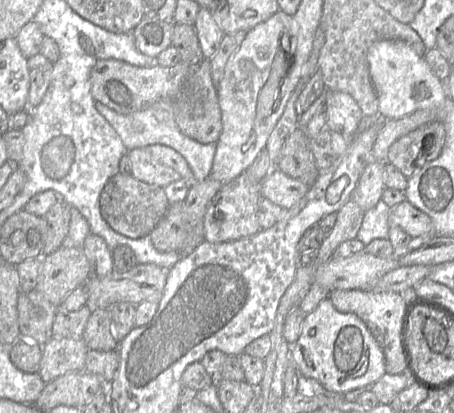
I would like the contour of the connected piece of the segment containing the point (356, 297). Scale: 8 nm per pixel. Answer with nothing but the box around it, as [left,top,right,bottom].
[328,290,412,376]

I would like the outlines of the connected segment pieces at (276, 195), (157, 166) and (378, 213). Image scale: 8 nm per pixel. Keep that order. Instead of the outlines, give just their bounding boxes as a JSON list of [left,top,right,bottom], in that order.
[[261,168,310,209],[127,147,182,188],[356,199,391,246]]

